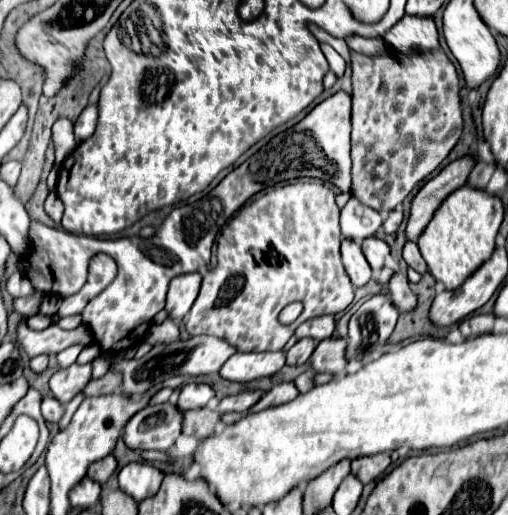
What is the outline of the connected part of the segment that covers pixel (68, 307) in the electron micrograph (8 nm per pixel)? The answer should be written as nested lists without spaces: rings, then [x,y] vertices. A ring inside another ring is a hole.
[[[78,292],[78,294],[74,294],[72,298],[64,298],[64,300],[62,300],[62,306],[60,306],[60,310],[58,310],[58,316],[64,318],[64,316],[80,314],[82,308],[84,308],[84,304],[86,304],[86,302],[80,302],[80,298],[86,298],[86,302],[90,300],[90,298],[86,296],[86,292]]]

